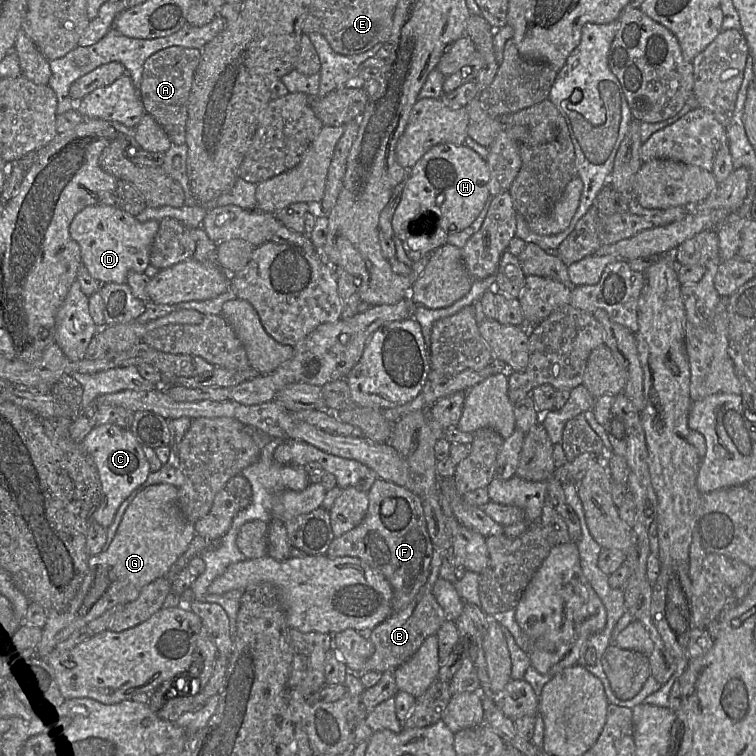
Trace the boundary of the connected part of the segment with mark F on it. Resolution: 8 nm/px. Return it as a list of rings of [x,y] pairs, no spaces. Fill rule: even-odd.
[[[377,478],[368,491],[369,505],[367,513],[361,523],[335,538],[326,553],[329,558],[355,557],[366,563],[376,574],[381,576],[390,586],[392,591],[391,606],[393,613],[405,608],[417,595],[425,584],[433,557],[433,546],[427,532],[426,521],[421,498],[406,488]],[[386,499],[394,499],[398,502],[396,511],[387,518],[381,518],[380,508]]]

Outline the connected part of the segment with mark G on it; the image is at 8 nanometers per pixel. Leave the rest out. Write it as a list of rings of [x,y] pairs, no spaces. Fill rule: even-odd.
[[[158,484],[138,493],[126,509],[108,550],[90,556],[87,574],[68,607],[62,612],[48,613],[35,657],[46,659],[60,642],[105,611],[137,599],[145,586],[165,577],[195,535],[194,524],[184,517],[178,506],[178,488]]]

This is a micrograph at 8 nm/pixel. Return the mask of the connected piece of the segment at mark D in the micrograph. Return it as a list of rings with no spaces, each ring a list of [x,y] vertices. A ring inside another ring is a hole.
[[[108,205],[84,208],[70,225],[70,236],[81,250],[82,264],[100,284],[125,284],[128,273],[144,273],[150,265],[150,249],[160,222],[139,222],[136,217]]]

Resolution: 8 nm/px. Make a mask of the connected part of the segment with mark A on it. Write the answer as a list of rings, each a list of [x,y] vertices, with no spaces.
[[[171,46],[154,53],[144,63],[140,97],[145,113],[156,120],[176,145],[186,141],[188,99],[200,58],[200,49]]]

